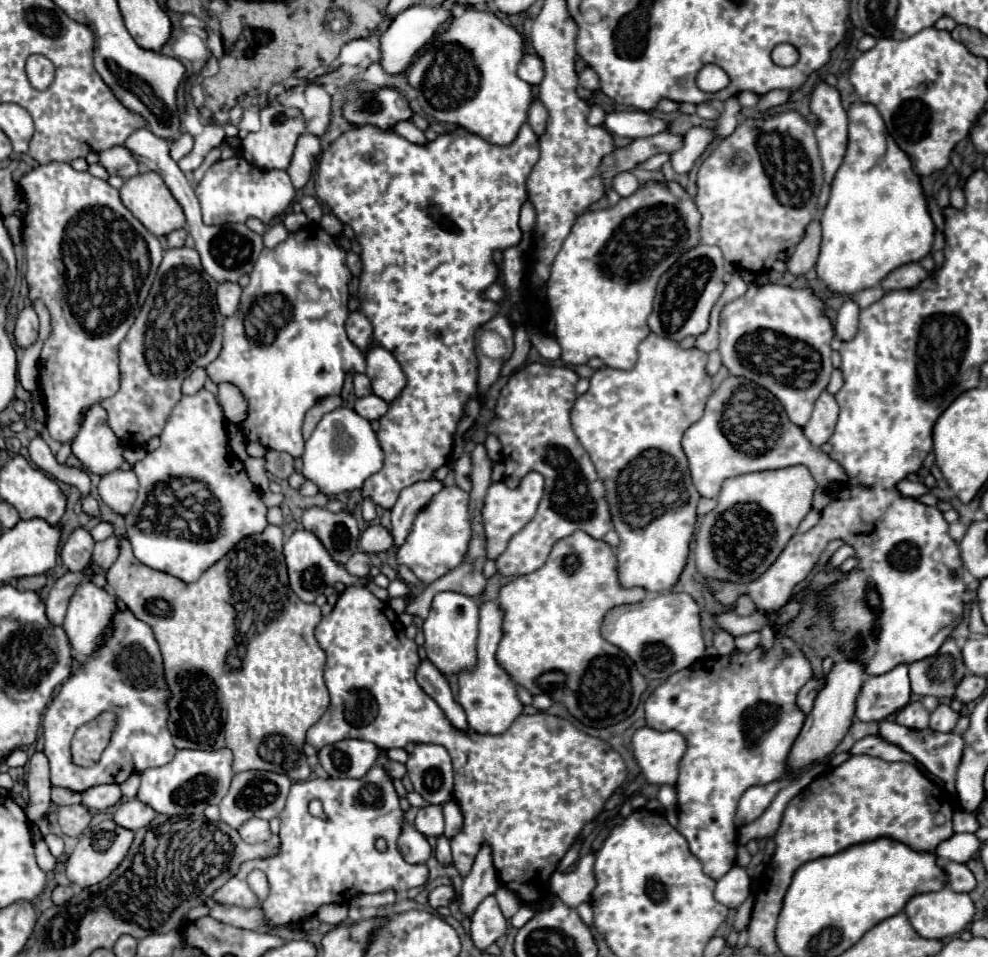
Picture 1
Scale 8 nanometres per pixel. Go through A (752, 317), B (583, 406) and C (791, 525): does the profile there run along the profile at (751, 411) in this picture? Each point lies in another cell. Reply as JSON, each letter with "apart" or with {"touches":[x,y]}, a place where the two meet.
{"A":{"touches":[771,393]},"B":{"touches":[684,451]},"C":{"touches":[770,469]}}

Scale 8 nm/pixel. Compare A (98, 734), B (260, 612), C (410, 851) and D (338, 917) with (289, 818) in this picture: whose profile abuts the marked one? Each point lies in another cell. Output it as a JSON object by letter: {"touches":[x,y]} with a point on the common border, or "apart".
{"A":"apart","B":{"touches":[302,781]},"C":{"touches":[400,851]},"D":{"touches":[331,903]}}

